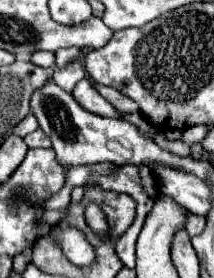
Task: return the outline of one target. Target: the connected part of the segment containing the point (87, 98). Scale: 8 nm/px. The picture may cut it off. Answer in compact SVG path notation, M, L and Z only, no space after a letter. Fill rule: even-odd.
M82 78L76 88L72 90L72 96L76 98L76 102L86 108L88 112L96 112L100 116L110 116L110 118L118 118L118 112L116 108L100 96L100 92L94 88L92 80L90 78Z

